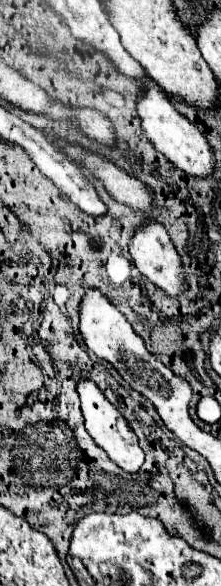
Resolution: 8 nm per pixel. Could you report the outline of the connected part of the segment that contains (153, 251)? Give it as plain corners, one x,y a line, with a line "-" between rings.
150,219
150,221
144,221
140,223
136,229
134,229
134,235
130,239
130,255
132,255
132,261
136,265
136,269
148,277
154,285
158,285
164,293
168,295
178,295
182,291
186,291
186,283
184,283
184,277
182,277
182,261
180,261
180,255
176,253
172,241
170,241
170,235
166,233
164,225
158,223
156,219

